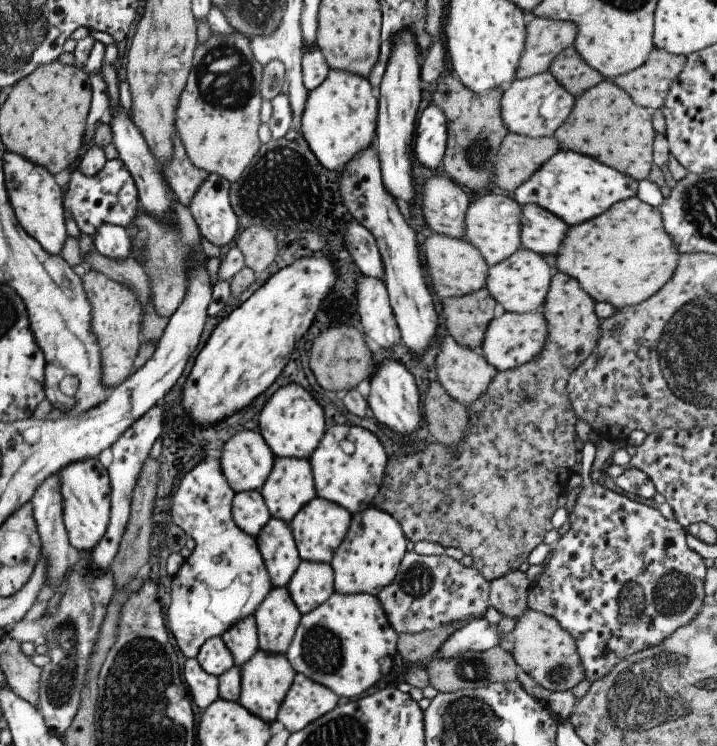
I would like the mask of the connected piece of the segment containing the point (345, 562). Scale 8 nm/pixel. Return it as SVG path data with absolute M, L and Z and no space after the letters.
M369 506L363 512L353 514L350 520L343 541L328 563L332 569L334 593L377 596L397 575L397 568L406 552L407 540L393 516L381 509Z

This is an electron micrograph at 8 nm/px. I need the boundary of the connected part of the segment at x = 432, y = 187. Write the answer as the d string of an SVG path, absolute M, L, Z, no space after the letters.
M444 174L427 176L421 194L421 210L431 233L451 238L463 238L465 212L469 198L459 186Z

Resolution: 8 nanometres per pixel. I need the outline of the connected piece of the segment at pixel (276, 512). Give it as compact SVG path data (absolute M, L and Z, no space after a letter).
M275 457L261 494L269 515L288 524L316 497L308 460Z

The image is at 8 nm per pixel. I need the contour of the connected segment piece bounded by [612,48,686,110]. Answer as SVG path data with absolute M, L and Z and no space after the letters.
M653 48L645 64L623 76L617 76L612 82L625 91L636 106L651 110L660 109L673 80L683 70L685 60L683 56Z

